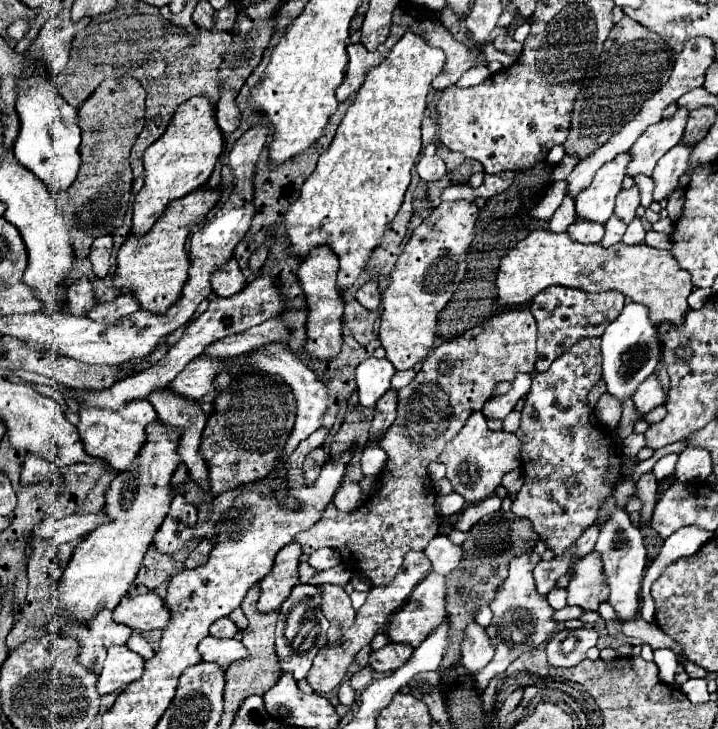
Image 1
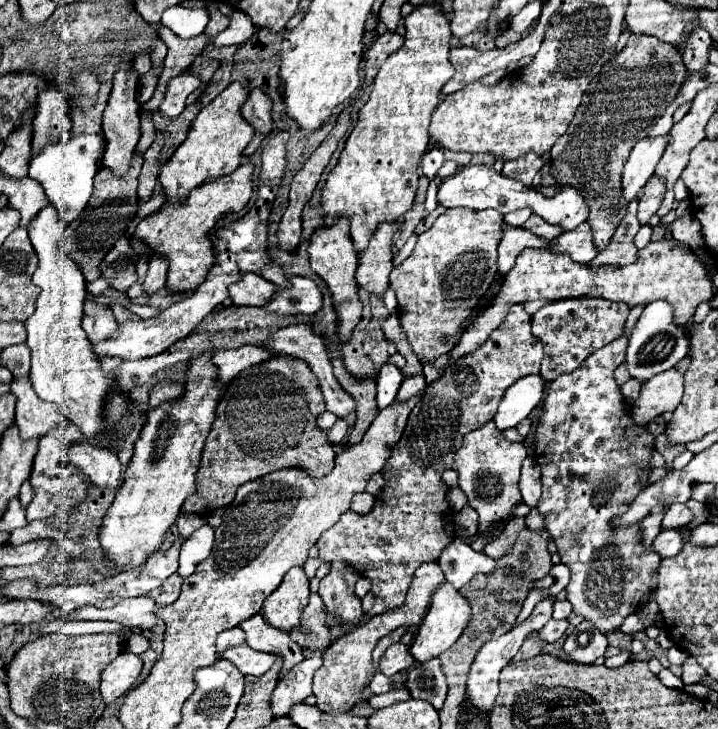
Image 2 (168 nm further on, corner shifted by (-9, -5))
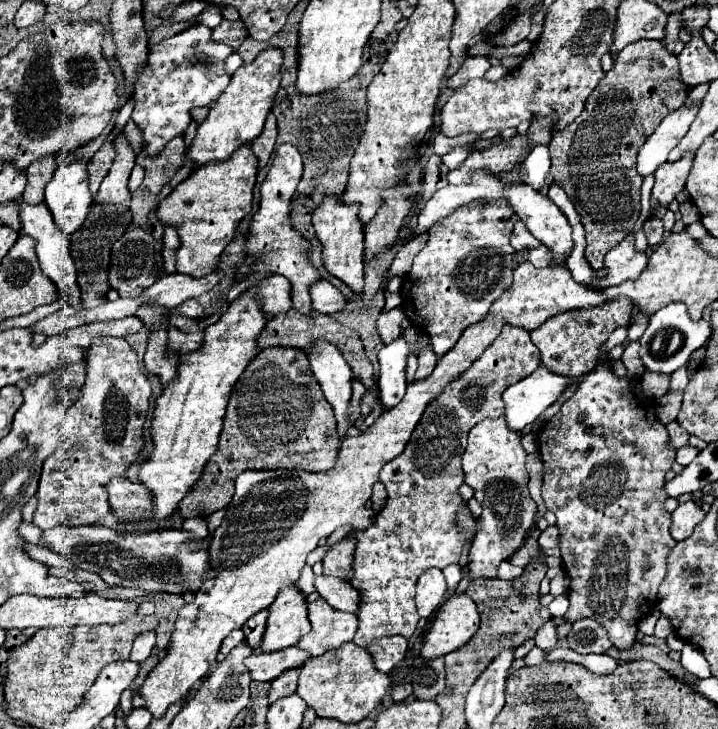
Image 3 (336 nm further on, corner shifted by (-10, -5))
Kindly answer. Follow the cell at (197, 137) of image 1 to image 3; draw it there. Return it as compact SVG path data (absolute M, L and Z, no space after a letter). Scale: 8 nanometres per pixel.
M276 47L264 49L250 65L238 67L226 91L214 103L204 123L198 127L192 147L186 153L186 159L196 165L204 165L214 159L226 159L240 145L254 141L262 133L266 115L270 113L276 93L280 89L280 79L282 79L280 69L282 69L282 51Z

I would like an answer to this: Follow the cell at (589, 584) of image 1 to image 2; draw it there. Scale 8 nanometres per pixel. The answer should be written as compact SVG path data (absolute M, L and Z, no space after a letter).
M619 337L615 341L611 341L611 345L605 345L601 347L599 351L591 353L579 369L571 371L571 373L563 373L559 375L555 381L551 381L547 385L547 391L545 391L545 399L543 399L543 413L539 417L539 423L535 427L535 461L537 465L541 467L541 485L543 485L543 495L537 503L537 511L543 515L543 521L545 521L545 529L551 533L555 545L557 545L557 553L561 555L561 563L565 563L569 569L571 569L571 581L567 585L567 599L571 601L573 605L573 611L581 617L585 617L587 621L591 621L601 633L611 633L615 629L619 629L619 625L623 623L623 619L631 613L635 613L639 609L639 601L641 601L641 595L651 587L651 575L653 571L659 567L659 561L661 557L655 553L655 551L645 551L641 547L641 523L639 525L631 525L627 529L611 529L609 527L609 521L613 517L617 517L619 513L623 513L623 509L627 509L627 505L631 503L631 497L635 497L635 493L639 493L639 489L645 489L649 483L647 483L647 475L651 471L651 443L653 443L653 435L645 429L645 427L637 427L633 423L633 419L629 417L629 403L623 399L615 379L613 379L613 371L623 363L623 357L625 357L625 349L627 349L627 337Z

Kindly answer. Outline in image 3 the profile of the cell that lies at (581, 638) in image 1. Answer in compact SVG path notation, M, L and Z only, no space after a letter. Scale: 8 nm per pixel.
M582 619L582 621L576 621L572 623L572 631L568 633L568 647L576 653L606 653L610 647L612 647L612 641L608 639L606 635L606 629L596 621L596 619Z

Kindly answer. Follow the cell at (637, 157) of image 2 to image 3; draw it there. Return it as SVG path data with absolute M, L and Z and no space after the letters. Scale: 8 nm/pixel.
M702 101L684 103L678 111L664 117L658 129L648 137L638 153L638 173L644 177L654 173L662 163L666 163L668 153L680 143L680 139L688 133L690 123L694 121Z

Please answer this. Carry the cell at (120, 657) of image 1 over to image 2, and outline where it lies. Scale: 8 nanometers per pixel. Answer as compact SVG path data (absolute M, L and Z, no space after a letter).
M123 651L119 657L107 665L101 673L101 695L103 701L109 705L117 697L125 695L129 689L133 689L137 677L143 671L143 661L139 655Z

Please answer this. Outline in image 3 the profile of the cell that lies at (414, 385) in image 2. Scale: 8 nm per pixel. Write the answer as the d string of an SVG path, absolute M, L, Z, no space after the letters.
M428 345L428 347L424 347L420 353L418 353L418 371L416 371L416 379L426 379L432 371L434 371L434 367L436 367L436 363L438 363L438 355L432 351L432 347Z

